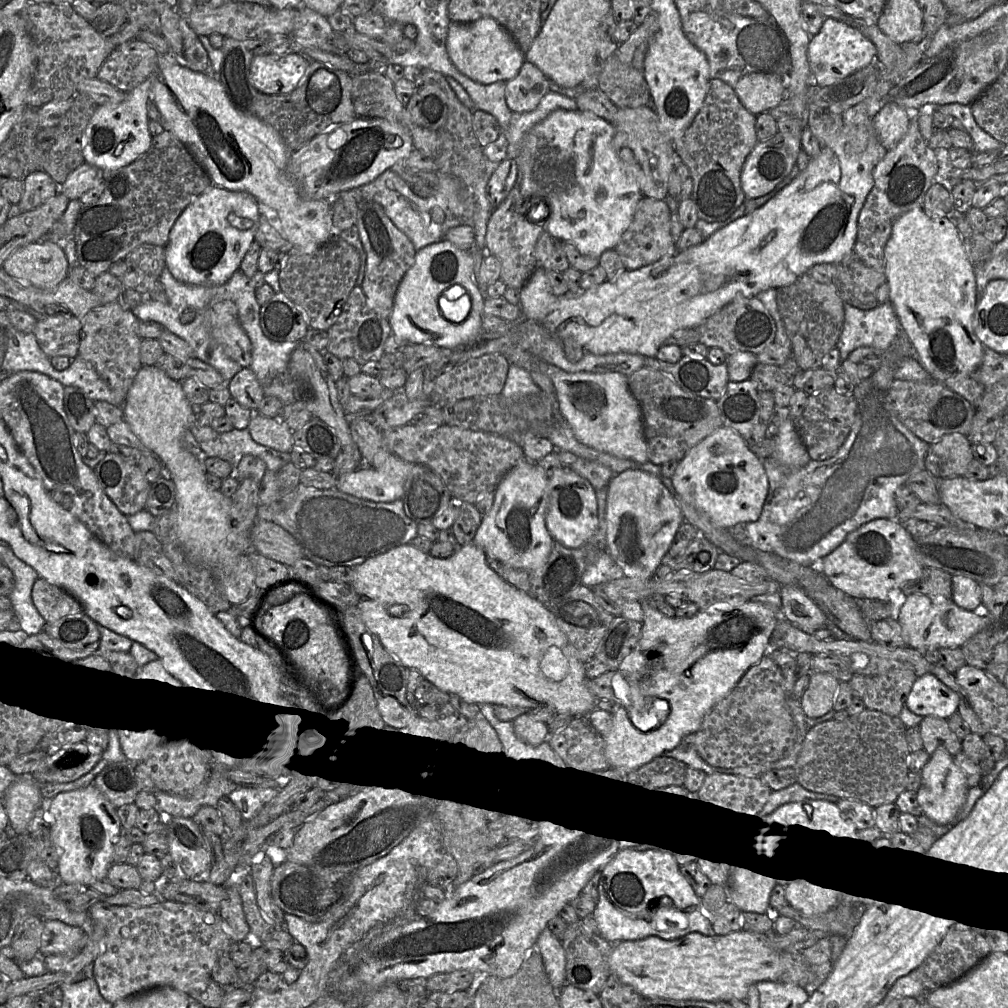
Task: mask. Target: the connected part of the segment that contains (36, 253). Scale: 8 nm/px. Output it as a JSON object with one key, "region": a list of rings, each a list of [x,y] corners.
{"region":[[[44,239],[17,249],[1,268],[24,285],[51,290],[67,278],[69,264],[60,244]]]}

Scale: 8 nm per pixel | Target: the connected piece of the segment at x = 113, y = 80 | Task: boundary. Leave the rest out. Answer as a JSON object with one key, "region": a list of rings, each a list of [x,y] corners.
{"region":[[[132,39],[110,52],[96,77],[128,93],[151,76],[158,57],[147,43]]]}

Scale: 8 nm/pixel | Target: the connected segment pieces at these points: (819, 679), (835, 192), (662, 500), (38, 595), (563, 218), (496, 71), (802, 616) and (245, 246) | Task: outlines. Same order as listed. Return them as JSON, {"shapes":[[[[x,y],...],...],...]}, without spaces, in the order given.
{"shapes":[[[[811,673],[809,683],[799,701],[806,723],[807,720],[820,718],[832,710],[839,684],[838,680],[829,674]]],[[[879,81],[873,92],[854,106],[852,122],[819,155],[810,157],[807,167],[784,189],[755,211],[717,230],[699,245],[664,257],[636,270],[625,270],[615,280],[582,292],[561,296],[552,292],[543,267],[536,268],[519,291],[520,310],[528,318],[541,323],[552,336],[561,340],[573,338],[585,351],[596,355],[626,352],[656,357],[658,349],[675,331],[697,328],[706,318],[736,297],[754,297],[769,288],[794,282],[818,263],[837,265],[853,253],[857,237],[859,213],[871,191],[873,170],[887,150],[881,145],[873,128],[873,117],[888,103],[888,92],[895,84]]],[[[640,470],[614,474],[607,494],[607,552],[629,578],[649,580],[662,563],[679,526],[684,522],[682,511],[665,485],[656,476]]],[[[40,577],[33,583],[31,599],[46,623],[83,612],[82,606],[72,595]]],[[[556,109],[526,134],[522,144],[519,146],[519,155],[516,159],[513,159],[516,161],[519,170],[516,185],[519,186],[521,195],[525,198],[543,198],[548,203],[548,207],[550,207],[550,216],[544,224],[544,230],[556,241],[570,242],[582,254],[594,258],[599,258],[601,254],[608,249],[615,249],[622,234],[633,221],[638,204],[644,197],[641,191],[642,169],[638,162],[637,164],[625,163],[617,156],[612,147],[614,133],[615,129],[613,124],[594,113],[582,112],[580,110]]],[[[486,17],[472,22],[452,22],[448,27],[446,48],[450,60],[456,68],[481,84],[509,81],[517,76],[525,53],[511,34],[495,19]]],[[[781,585],[781,612],[795,627],[807,634],[826,626],[826,616],[804,591],[791,585]]],[[[211,185],[183,210],[171,228],[165,246],[166,267],[176,280],[186,284],[226,283],[255,240],[260,215],[260,204],[251,194]]]]}

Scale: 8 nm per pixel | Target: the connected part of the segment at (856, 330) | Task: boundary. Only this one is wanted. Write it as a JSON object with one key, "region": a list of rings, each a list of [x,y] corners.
{"region":[[[846,302],[843,305],[844,324],[836,346],[842,361],[847,359],[854,349],[862,346],[885,352],[902,329],[891,302],[880,304],[871,310],[860,310]]]}

